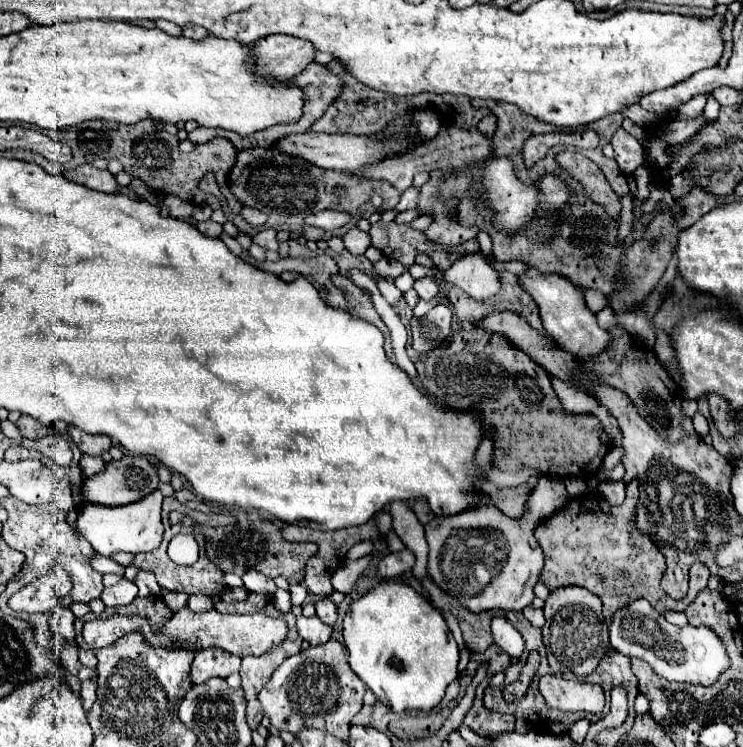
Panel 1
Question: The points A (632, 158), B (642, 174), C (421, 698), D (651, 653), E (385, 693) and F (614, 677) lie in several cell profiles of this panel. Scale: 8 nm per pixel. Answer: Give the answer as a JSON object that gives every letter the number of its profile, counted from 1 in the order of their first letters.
{"A":1,"B":2,"C":3,"D":4,"E":3,"F":5}

